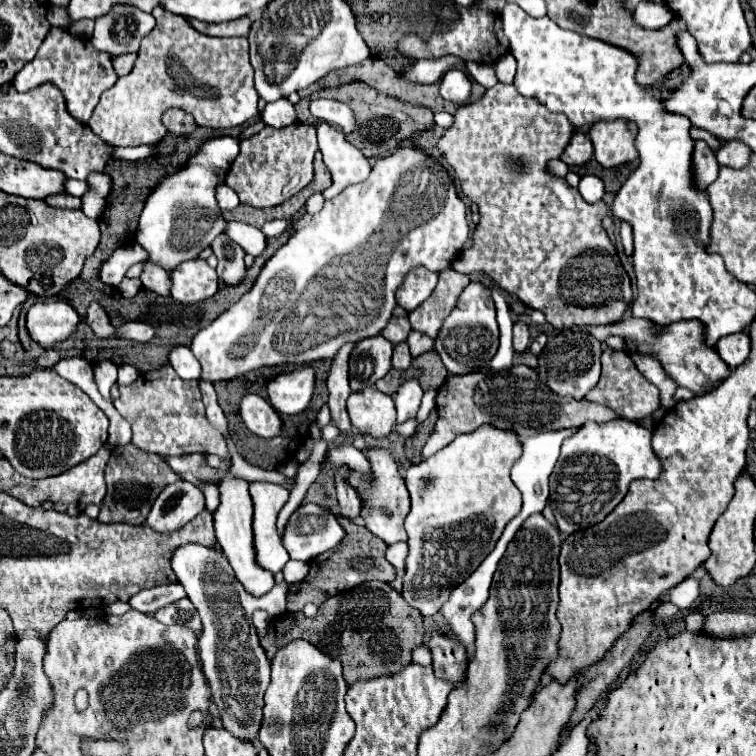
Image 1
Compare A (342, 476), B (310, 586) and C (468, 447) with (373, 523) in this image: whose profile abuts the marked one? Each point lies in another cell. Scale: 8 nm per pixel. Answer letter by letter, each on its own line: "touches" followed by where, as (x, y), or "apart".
A: touches (357, 492)
B: touches (374, 534)
C: touches (409, 507)

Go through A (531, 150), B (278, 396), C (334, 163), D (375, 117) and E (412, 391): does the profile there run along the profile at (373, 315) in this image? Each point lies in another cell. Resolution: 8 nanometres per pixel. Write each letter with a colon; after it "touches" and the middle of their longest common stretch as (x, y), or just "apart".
A: touches (456, 258)
B: touches (300, 366)
C: touches (353, 183)
D: touches (390, 152)
E: apart

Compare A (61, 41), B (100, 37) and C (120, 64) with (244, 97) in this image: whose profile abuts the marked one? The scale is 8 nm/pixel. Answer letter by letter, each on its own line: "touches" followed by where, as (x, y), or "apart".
A: touches (99, 99)
B: touches (149, 31)
C: touches (132, 68)

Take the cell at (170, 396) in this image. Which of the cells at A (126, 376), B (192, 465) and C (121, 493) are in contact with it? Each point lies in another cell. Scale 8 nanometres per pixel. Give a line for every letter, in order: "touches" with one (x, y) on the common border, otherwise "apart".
A: touches (130, 382)
B: touches (186, 454)
C: touches (158, 454)

